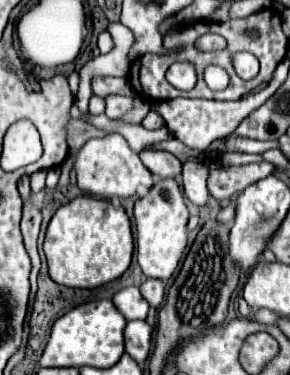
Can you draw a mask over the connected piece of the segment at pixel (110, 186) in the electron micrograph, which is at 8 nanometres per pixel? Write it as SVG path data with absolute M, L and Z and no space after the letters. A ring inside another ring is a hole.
M109 134L103 138L91 138L79 152L75 152L77 186L91 196L111 200L113 196L133 196L143 184L151 188L153 174L143 166L139 154L135 154L121 134Z

